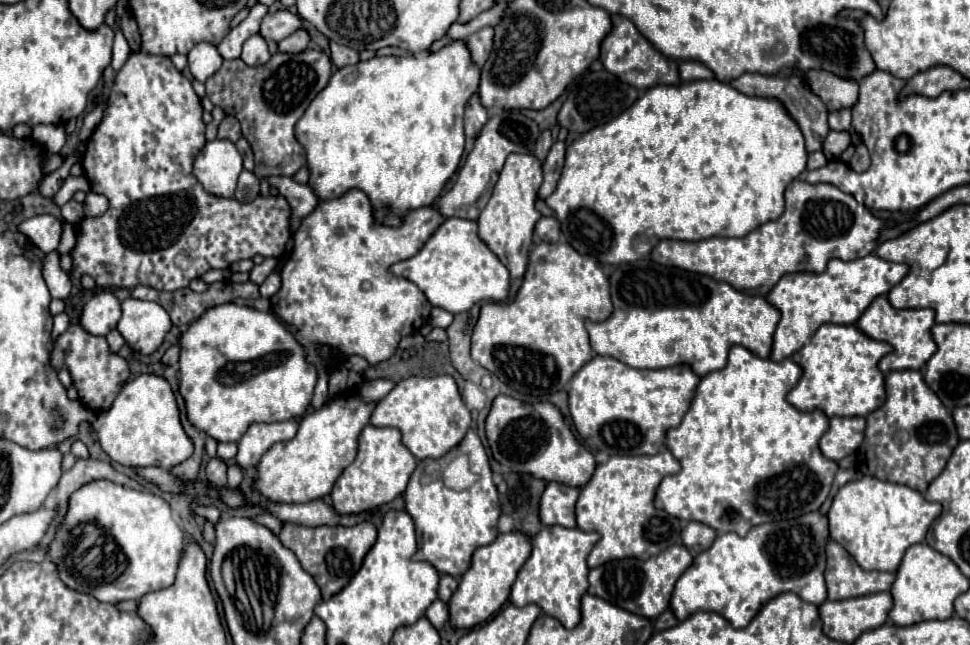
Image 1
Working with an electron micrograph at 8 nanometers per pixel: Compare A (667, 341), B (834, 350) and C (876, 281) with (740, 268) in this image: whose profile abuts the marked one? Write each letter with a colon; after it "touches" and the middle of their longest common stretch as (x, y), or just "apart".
A: touches (706, 275)
B: apart
C: touches (822, 271)

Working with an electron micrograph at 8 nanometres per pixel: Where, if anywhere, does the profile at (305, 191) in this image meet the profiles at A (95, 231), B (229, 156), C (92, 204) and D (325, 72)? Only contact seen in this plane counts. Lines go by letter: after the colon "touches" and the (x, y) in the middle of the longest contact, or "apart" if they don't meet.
A: touches (291, 211)
B: apart
C: apart
D: touches (281, 175)

